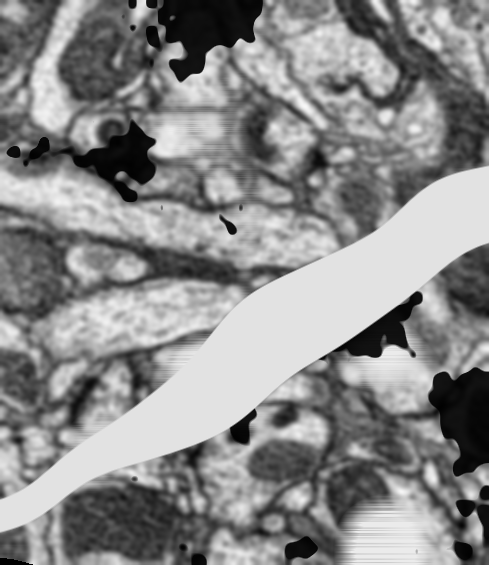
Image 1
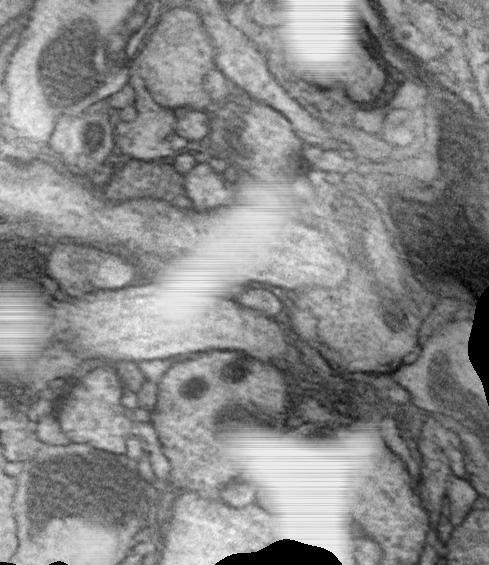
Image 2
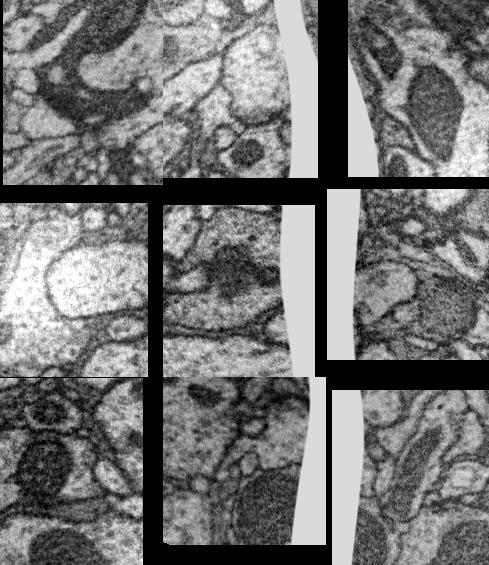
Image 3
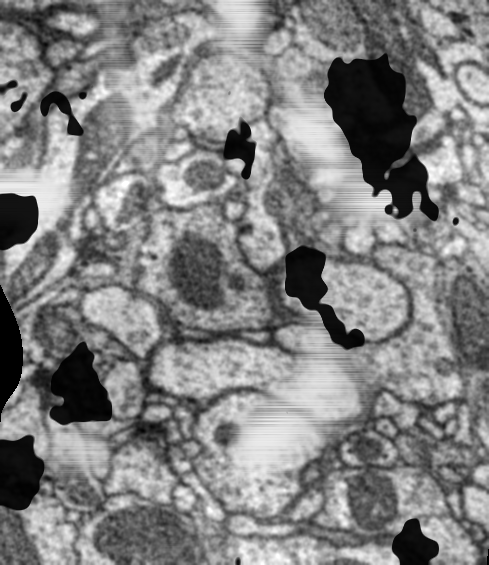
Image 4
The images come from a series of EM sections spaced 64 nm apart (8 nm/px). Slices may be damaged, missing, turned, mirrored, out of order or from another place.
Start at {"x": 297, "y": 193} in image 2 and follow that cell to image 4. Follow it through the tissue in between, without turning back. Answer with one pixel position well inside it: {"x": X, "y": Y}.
{"x": 360, "y": 241}

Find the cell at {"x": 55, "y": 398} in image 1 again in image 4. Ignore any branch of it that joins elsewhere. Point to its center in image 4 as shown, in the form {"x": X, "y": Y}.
{"x": 125, "y": 388}

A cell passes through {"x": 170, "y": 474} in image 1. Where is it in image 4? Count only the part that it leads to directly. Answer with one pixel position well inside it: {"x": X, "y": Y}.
{"x": 184, "y": 498}

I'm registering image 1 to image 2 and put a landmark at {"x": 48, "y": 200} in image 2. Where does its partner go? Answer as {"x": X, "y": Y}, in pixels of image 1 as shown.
{"x": 62, "y": 193}

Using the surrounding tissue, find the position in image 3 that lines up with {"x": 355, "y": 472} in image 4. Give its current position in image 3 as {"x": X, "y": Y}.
{"x": 65, "y": 438}

